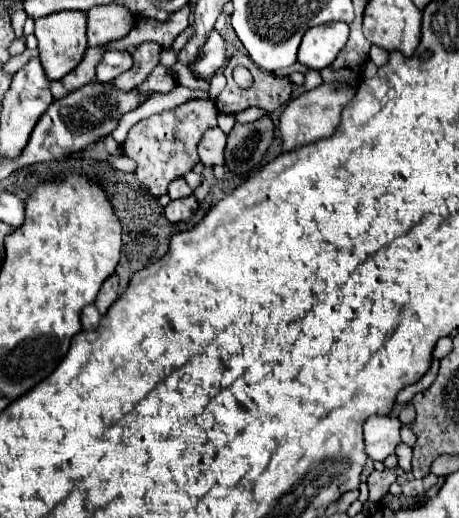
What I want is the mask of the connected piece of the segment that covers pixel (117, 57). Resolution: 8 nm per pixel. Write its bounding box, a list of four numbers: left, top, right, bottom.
[96,52,132,84]

